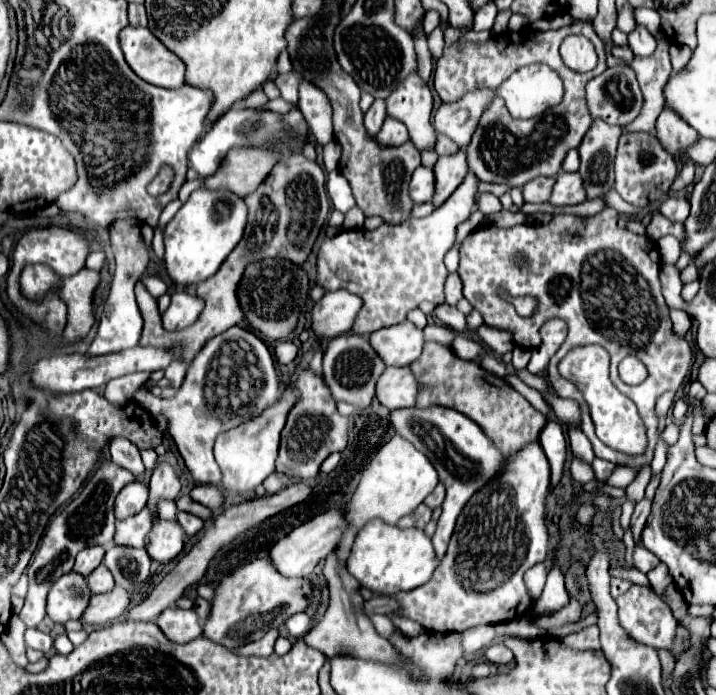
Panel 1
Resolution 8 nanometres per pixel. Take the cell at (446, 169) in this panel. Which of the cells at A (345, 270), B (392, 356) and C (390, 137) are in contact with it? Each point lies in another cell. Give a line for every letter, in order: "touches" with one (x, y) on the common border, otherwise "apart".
A: touches (454, 191)
B: apart
C: apart

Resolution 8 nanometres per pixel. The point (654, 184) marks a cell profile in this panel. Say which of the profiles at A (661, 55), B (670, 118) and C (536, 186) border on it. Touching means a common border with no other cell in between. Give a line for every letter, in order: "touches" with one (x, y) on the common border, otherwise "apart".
A: touches (638, 131)
B: touches (664, 147)
C: apart

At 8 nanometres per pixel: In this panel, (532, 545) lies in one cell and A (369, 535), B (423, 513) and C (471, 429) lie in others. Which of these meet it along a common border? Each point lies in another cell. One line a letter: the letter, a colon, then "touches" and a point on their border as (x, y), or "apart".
A: touches (420, 585)
B: apart
C: touches (467, 502)

